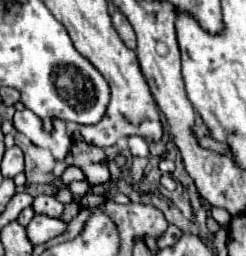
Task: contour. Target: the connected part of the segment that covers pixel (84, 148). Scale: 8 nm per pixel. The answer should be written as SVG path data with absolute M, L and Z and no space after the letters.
M73 139L73 145L71 145L71 151L67 153L65 159L61 159L53 173L57 177L63 175L63 171L67 167L79 167L87 179L89 185L99 185L99 183L107 183L109 181L109 169L105 165L105 153L101 147L93 147L85 141L79 141L79 139Z

